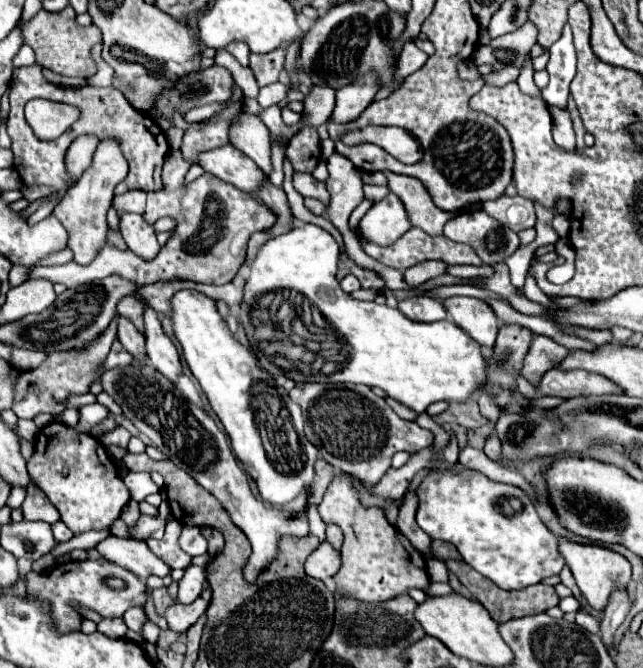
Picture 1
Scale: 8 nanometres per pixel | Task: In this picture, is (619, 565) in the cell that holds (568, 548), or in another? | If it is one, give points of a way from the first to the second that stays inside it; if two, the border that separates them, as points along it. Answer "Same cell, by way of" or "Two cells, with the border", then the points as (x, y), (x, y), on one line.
Same cell, by way of (589, 568)

